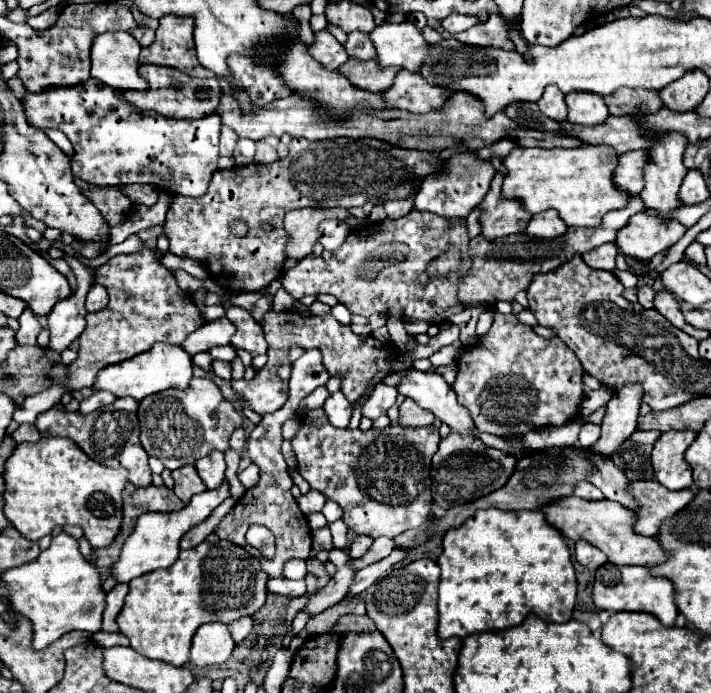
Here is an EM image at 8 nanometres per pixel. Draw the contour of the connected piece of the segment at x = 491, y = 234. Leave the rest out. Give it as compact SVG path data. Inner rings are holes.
M497 173L485 199L479 203L481 235L489 241L507 237L511 233L523 233L531 219L521 203L517 203L515 199L501 199L501 183L503 175Z

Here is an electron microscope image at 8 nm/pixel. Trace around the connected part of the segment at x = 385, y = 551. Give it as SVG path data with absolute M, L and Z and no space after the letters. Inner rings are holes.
M385 537L375 539L375 543L371 545L371 549L369 549L361 559L353 559L351 565L353 565L353 569L359 571L359 569L363 569L363 567L367 567L367 565L373 565L373 563L385 559L393 549L395 549L393 539L385 539Z

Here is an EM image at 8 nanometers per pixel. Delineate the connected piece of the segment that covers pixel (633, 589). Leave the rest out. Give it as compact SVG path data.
M607 563L597 569L597 579L593 585L593 601L599 609L605 611L643 611L657 617L665 627L675 625L677 605L675 605L675 589L669 579L649 575L647 567L621 567Z

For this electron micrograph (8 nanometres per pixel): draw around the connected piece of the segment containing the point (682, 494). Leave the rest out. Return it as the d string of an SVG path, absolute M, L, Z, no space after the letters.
M633 481L629 483L629 491L639 505L635 511L637 519L633 523L633 531L645 537L657 535L661 519L681 511L681 507L685 507L685 503L695 495L691 489L671 491L657 481Z

